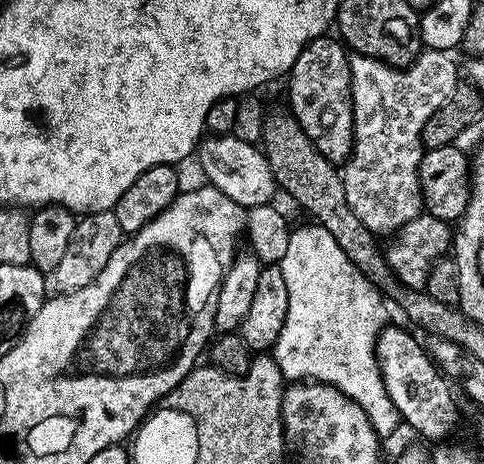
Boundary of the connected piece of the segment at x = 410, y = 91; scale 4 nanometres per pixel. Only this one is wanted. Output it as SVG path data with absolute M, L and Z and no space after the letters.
M423 49L414 62L399 67L367 55L350 55L350 92L353 95L354 150L342 169L346 201L354 215L369 230L379 232L384 227L395 228L414 218L421 210L419 198L419 171L424 144L422 133L425 123L449 99L460 82L460 63L449 51Z

